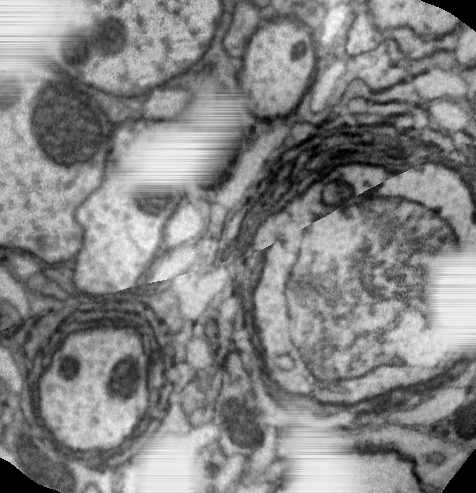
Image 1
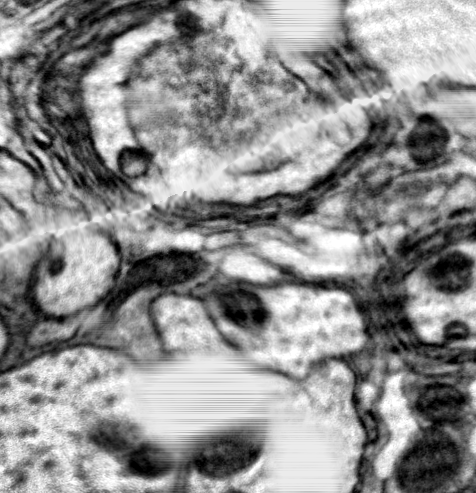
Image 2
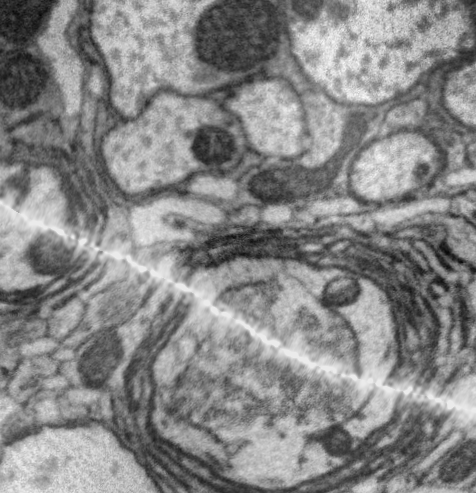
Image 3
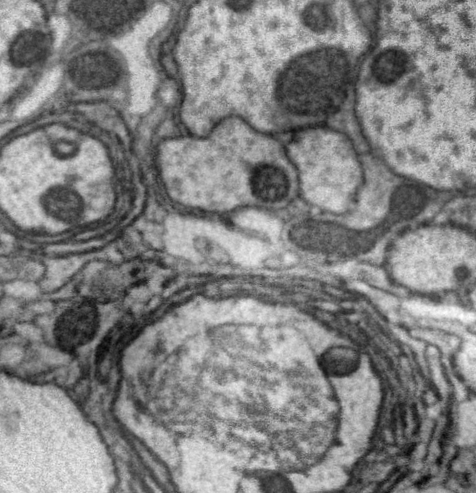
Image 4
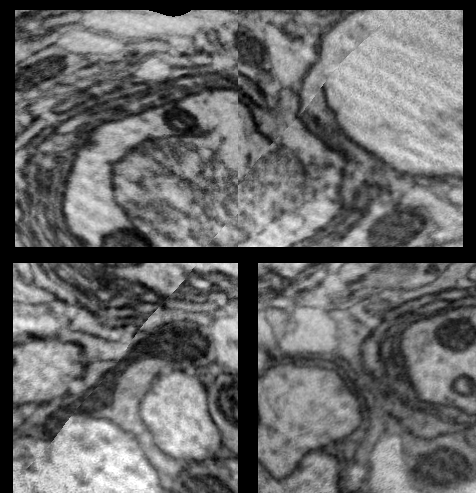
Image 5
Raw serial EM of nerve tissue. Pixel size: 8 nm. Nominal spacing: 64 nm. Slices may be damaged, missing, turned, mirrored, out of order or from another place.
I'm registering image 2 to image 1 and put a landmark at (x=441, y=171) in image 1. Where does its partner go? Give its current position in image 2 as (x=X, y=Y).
(x=81, y=102)

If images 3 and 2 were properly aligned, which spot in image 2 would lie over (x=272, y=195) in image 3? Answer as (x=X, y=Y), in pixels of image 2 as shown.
(x=187, y=258)

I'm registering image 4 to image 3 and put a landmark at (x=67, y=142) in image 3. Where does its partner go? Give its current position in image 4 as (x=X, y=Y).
(x=126, y=133)

